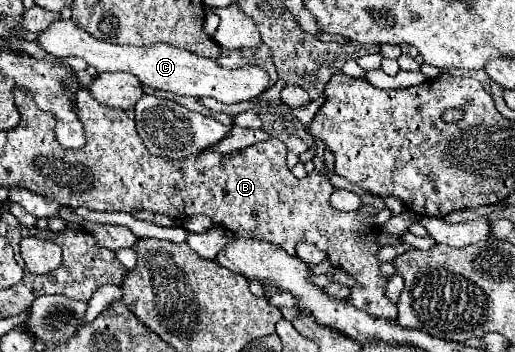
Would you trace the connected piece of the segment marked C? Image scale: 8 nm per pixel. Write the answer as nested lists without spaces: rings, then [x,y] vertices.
[[[57,19],[49,23],[47,29],[37,33],[37,45],[53,55],[53,57],[81,57],[87,61],[87,65],[95,67],[99,73],[131,73],[139,77],[143,85],[149,85],[153,89],[161,91],[171,91],[177,95],[191,95],[191,97],[213,97],[221,103],[241,103],[259,97],[267,83],[269,77],[263,69],[259,67],[245,67],[245,69],[225,69],[217,65],[211,59],[203,59],[197,53],[189,53],[185,49],[167,45],[167,43],[157,43],[151,47],[135,47],[135,45],[115,45],[107,41],[99,41],[87,31],[83,31],[75,21],[67,19]]]

